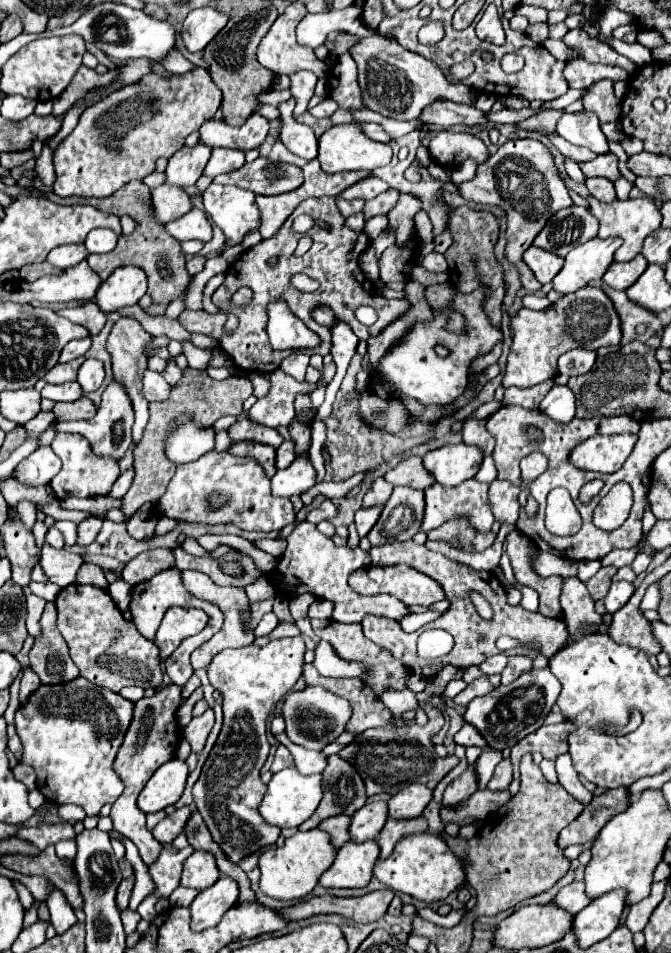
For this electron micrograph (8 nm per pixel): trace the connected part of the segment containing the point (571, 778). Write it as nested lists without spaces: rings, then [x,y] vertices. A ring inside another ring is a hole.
[[[563,754],[557,758],[557,776],[559,776],[559,784],[577,800],[581,800],[583,804],[589,804],[589,798],[593,798],[593,794],[589,794],[583,784],[579,782],[579,776],[571,764],[571,756]]]

